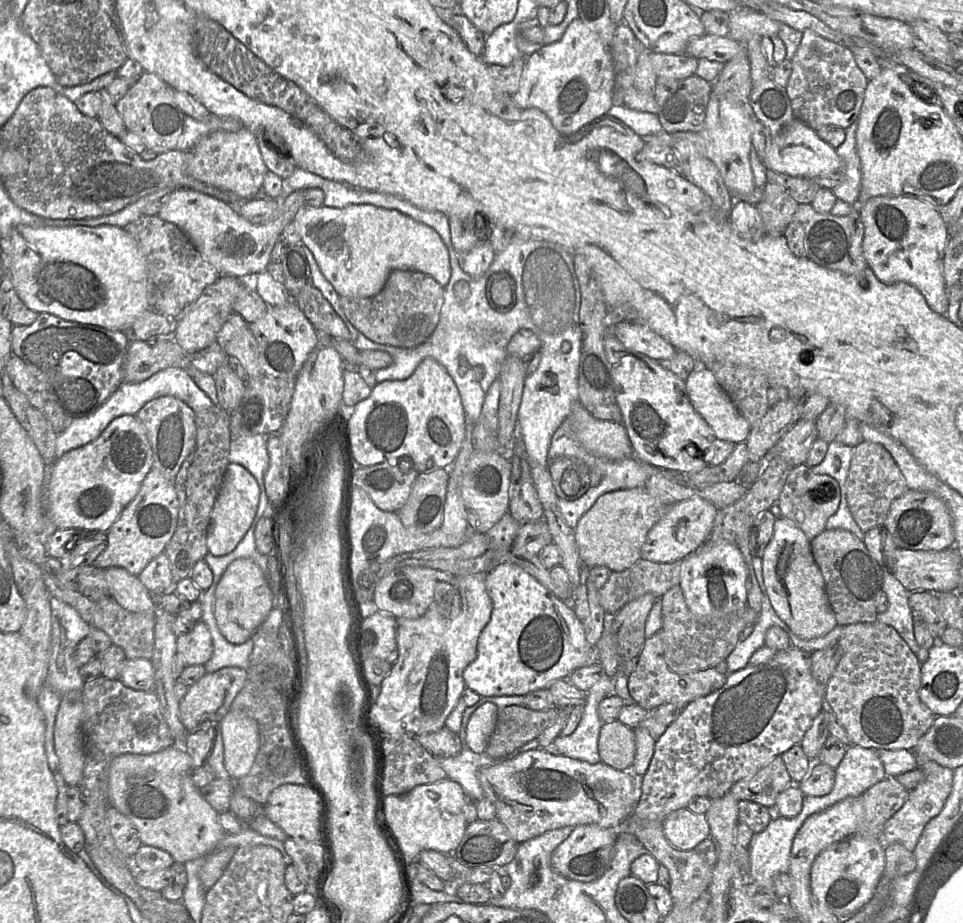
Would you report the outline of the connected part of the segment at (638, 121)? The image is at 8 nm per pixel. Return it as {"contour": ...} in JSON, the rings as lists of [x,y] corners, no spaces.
{"contour":[[[613,105],[606,115],[618,119],[643,138],[664,131],[657,114],[654,113],[636,111],[624,105]]]}

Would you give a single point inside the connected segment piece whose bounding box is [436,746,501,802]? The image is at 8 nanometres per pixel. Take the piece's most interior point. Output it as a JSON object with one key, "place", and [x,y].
{"place":[464,768]}

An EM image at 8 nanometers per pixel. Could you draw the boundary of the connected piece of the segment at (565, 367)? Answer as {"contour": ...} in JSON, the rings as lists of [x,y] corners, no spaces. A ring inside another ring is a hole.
{"contour":[[[295,168],[289,177],[283,179],[284,194],[308,188],[319,188],[324,192],[323,206],[325,207],[374,205],[397,210],[433,228],[448,250],[451,274],[444,287],[444,303],[440,319],[432,335],[424,343],[412,348],[400,348],[375,343],[360,332],[352,342],[360,351],[380,350],[392,356],[393,361],[389,366],[375,370],[377,383],[407,379],[424,358],[434,358],[445,367],[456,384],[465,412],[465,427],[466,423],[475,425],[480,418],[485,393],[493,381],[499,377],[502,364],[508,355],[507,345],[512,336],[522,328],[529,329],[538,336],[541,342],[541,360],[537,369],[525,378],[517,424],[523,434],[530,467],[548,467],[552,436],[568,417],[573,404],[579,401],[578,368],[582,340],[579,324],[581,292],[572,251],[547,241],[513,237],[502,252],[495,254],[485,274],[471,277],[459,265],[446,214],[419,208],[395,195],[353,188],[303,169]],[[502,271],[509,273],[516,284],[516,303],[505,313],[491,307],[486,296],[486,287],[489,281],[491,283],[491,277]],[[459,281],[466,281],[469,284],[470,295],[465,300],[458,300],[454,294],[454,285]],[[476,366],[482,366],[485,369],[485,375],[480,381],[474,375]]]}

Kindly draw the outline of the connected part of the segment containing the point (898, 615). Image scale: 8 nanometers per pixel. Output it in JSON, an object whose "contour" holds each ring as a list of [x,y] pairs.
{"contour":[[[878,564],[884,570],[883,592],[888,599],[888,608],[877,615],[877,621],[894,628],[916,655],[919,646],[914,636],[913,615],[908,603],[910,592],[897,581],[887,564]]]}

